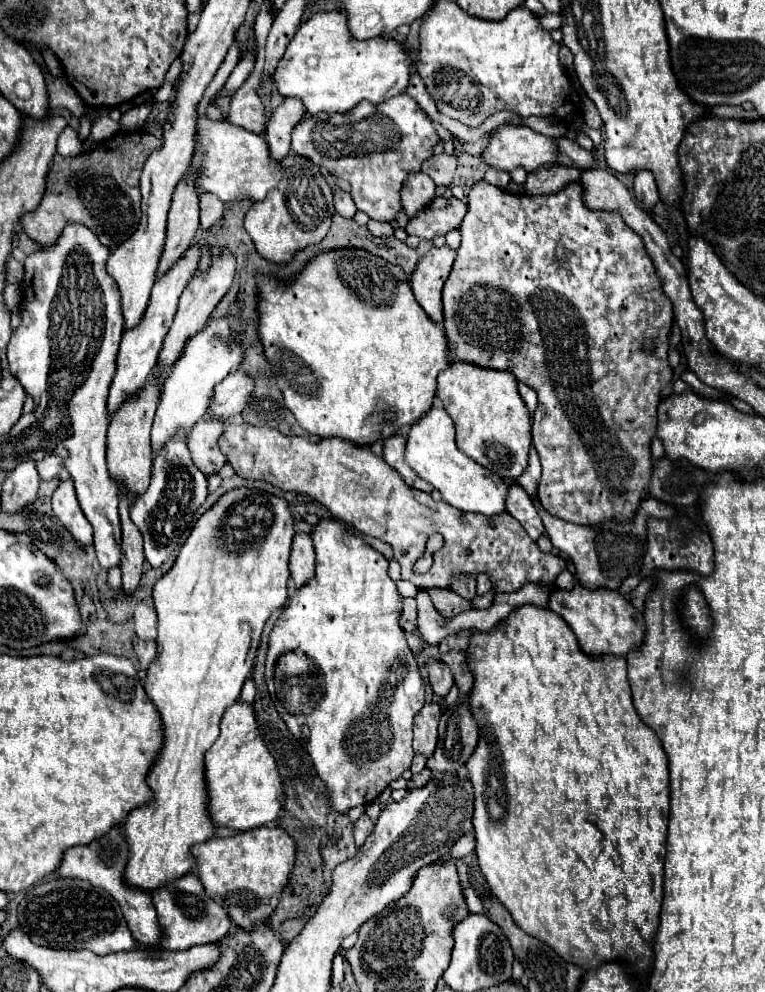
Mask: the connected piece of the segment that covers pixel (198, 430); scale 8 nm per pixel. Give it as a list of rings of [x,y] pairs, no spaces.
[[[205,418],[199,424],[195,424],[195,428],[187,438],[191,460],[205,476],[219,474],[227,462],[227,458],[217,448],[217,440],[221,434],[223,434],[223,424],[219,420]]]

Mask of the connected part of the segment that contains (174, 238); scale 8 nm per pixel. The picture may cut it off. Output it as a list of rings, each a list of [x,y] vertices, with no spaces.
[[[181,180],[173,194],[167,218],[167,240],[159,260],[159,268],[155,272],[157,280],[177,264],[179,256],[183,256],[187,246],[193,244],[197,230],[199,230],[199,196],[195,188],[191,188],[191,184]]]

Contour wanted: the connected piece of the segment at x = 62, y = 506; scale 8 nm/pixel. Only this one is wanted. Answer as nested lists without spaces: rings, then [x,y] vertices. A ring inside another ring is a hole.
[[[63,480],[59,488],[53,494],[53,512],[61,520],[61,524],[67,528],[67,532],[73,536],[77,548],[85,550],[93,544],[93,530],[87,518],[83,516],[83,510],[79,508],[73,480]]]

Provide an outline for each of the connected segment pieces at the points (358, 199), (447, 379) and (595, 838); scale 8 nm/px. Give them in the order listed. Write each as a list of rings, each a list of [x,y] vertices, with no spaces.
[[[399,94],[377,106],[361,100],[345,114],[305,116],[293,128],[291,152],[307,156],[317,166],[327,168],[333,178],[349,182],[357,210],[373,220],[389,222],[401,210],[399,190],[407,174],[421,168],[421,162],[433,154],[431,148],[437,142],[437,130],[419,104],[407,94]]]
[[[451,362],[447,370],[437,376],[437,398],[453,418],[457,428],[457,448],[473,458],[477,464],[495,472],[499,478],[519,478],[527,466],[527,454],[531,448],[531,416],[517,392],[517,380],[511,372],[479,368],[467,362]]]
[[[525,604],[515,608],[505,620],[499,620],[491,630],[483,632],[471,628],[467,646],[467,668],[473,672],[473,690],[469,694],[469,710],[479,728],[479,742],[467,760],[469,780],[475,794],[473,828],[475,828],[475,854],[479,870],[487,888],[511,912],[513,920],[527,934],[551,946],[563,960],[571,960],[581,968],[593,968],[607,960],[623,960],[631,972],[643,974],[651,966],[651,944],[659,924],[659,908],[663,900],[663,862],[665,862],[665,836],[669,818],[669,770],[667,756],[655,732],[641,722],[631,700],[627,680],[627,660],[623,656],[585,654],[565,620],[549,608]]]

